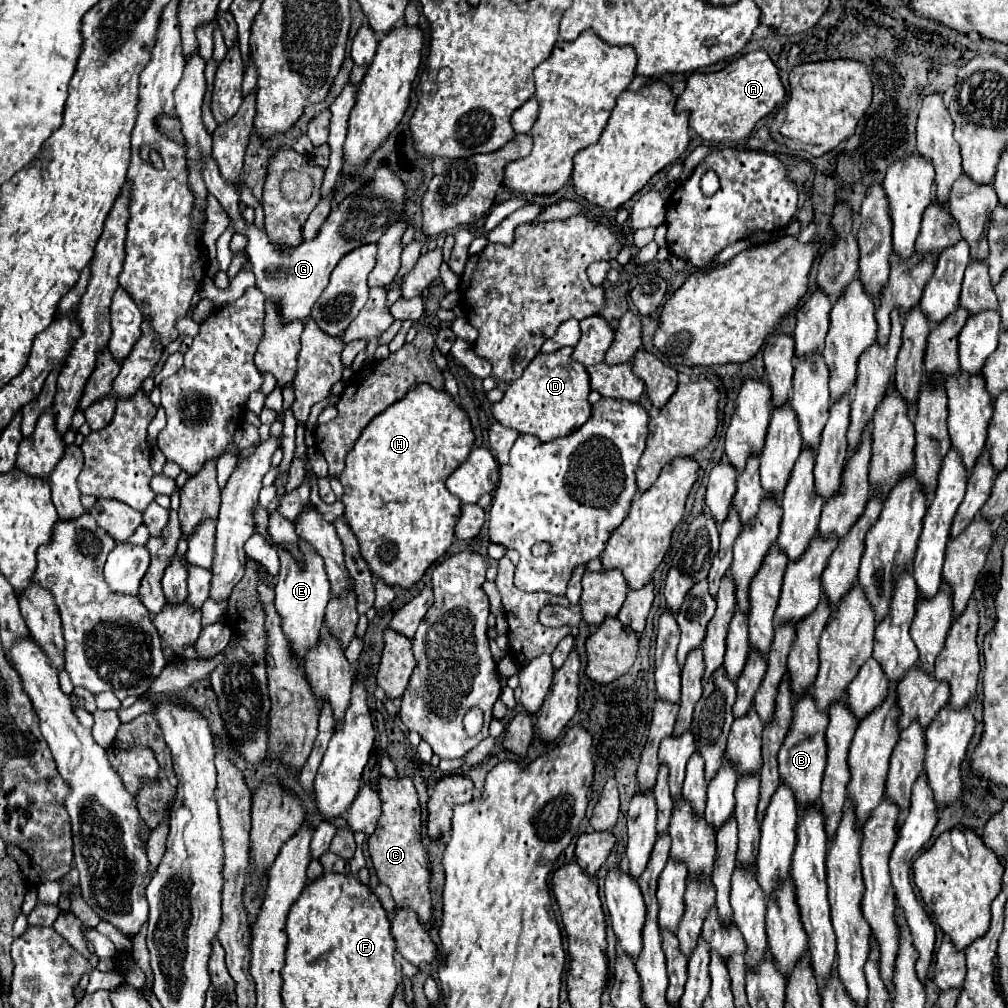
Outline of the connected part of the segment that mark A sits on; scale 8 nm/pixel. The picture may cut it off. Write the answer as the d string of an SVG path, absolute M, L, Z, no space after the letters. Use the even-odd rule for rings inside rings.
M752 51L744 57L730 61L716 73L694 73L686 81L684 93L678 97L674 111L686 111L690 115L690 127L706 141L720 143L724 139L744 139L772 109L784 103L786 91L778 77L778 69L772 65L764 51Z

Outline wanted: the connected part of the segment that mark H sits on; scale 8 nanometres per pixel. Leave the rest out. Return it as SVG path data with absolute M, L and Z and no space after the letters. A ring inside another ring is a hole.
M416 385L402 401L396 401L372 419L362 431L360 439L346 455L346 467L340 475L344 487L340 501L344 503L344 519L358 539L360 555L372 577L382 579L390 587L408 589L448 551L454 539L454 525L460 517L460 501L446 489L446 479L468 459L472 443L474 433L468 415L446 391L436 391L428 385Z

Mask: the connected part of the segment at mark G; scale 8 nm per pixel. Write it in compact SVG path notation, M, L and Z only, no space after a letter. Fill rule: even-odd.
M212 157L204 159L202 177L204 177L206 189L220 201L220 205L228 213L234 225L234 231L248 239L246 253L252 263L256 287L264 293L266 301L276 303L276 309L284 323L294 321L294 319L306 319L310 315L310 309L318 301L320 293L326 289L330 273L336 267L336 263L356 247L378 243L384 231L400 219L406 207L404 183L388 167L380 167L376 169L376 175L368 185L364 185L356 195L346 197L328 215L326 223L320 227L314 239L302 241L298 247L280 247L268 239L264 229L258 229L256 225L246 225L242 211L240 211L240 199L238 199L236 187L230 183L224 183L224 179L220 177L216 169L216 161Z

